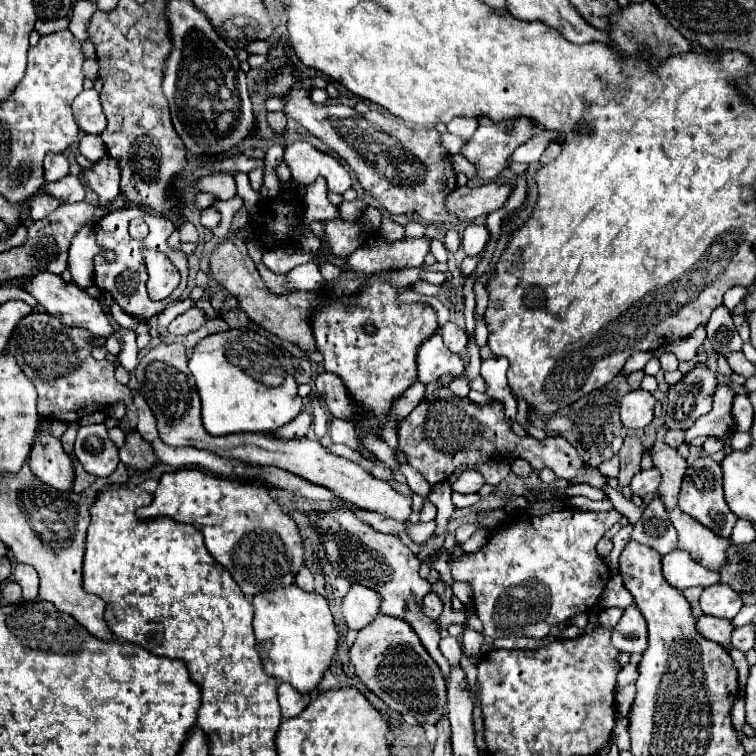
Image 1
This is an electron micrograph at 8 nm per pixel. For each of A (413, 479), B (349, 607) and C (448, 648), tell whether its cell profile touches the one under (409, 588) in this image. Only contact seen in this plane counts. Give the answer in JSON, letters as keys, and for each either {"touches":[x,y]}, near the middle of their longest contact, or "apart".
{"A":"apart","B":{"touches":[372,589]},"C":{"touches":[443,654]}}

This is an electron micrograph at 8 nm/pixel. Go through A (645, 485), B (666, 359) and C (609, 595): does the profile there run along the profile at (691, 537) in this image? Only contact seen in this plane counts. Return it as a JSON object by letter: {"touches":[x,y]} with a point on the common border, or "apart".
{"A":"apart","B":"apart","C":"apart"}

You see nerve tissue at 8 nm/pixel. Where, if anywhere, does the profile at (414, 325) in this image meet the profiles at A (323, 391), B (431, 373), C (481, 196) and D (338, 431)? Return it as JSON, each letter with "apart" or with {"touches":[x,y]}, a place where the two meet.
{"A":{"touches":[345,390]},"B":{"touches":[418,354]},"C":"apart","D":{"touches":[355,433]}}

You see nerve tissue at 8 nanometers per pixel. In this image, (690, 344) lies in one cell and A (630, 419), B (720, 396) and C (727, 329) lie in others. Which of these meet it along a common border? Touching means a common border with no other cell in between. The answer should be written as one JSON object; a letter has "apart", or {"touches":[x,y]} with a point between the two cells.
{"A":"apart","B":"apart","C":{"touches":[706,333]}}

